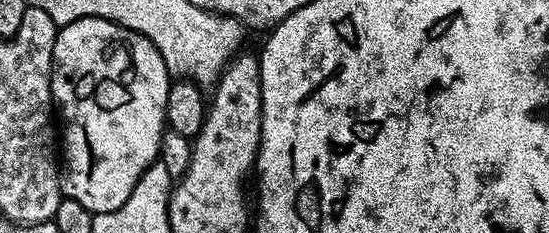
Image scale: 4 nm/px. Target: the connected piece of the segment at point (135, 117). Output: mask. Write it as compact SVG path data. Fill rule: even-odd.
M85 16L59 27L52 50L50 85L61 123L66 123L64 171L60 176L63 197L80 202L91 214L111 212L128 202L128 194L132 194L144 170L159 159L171 83L164 58L139 32L99 16Z

